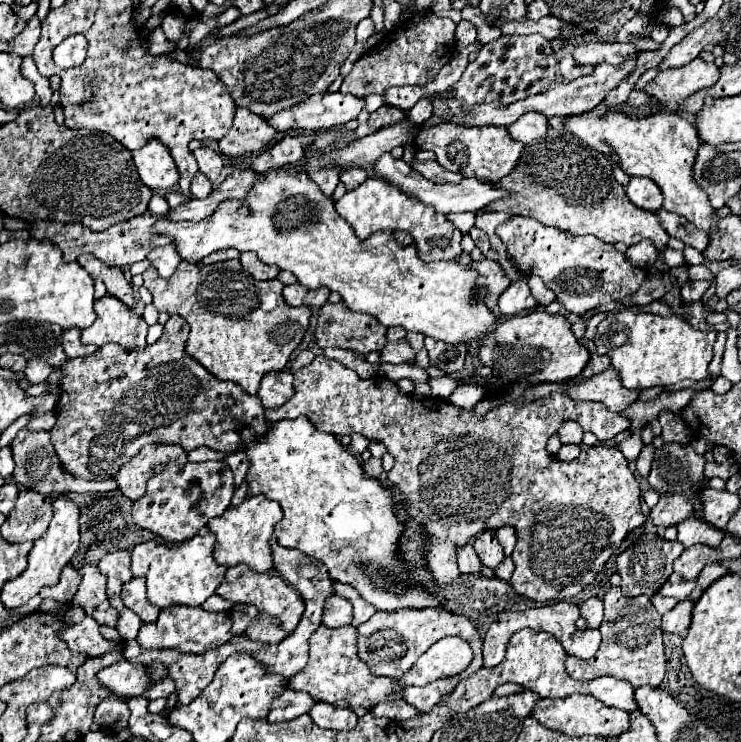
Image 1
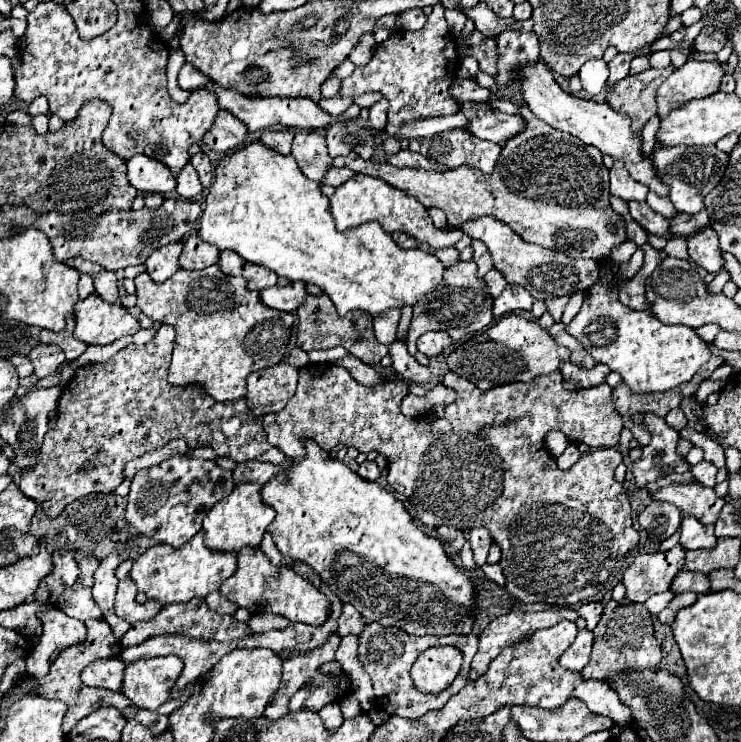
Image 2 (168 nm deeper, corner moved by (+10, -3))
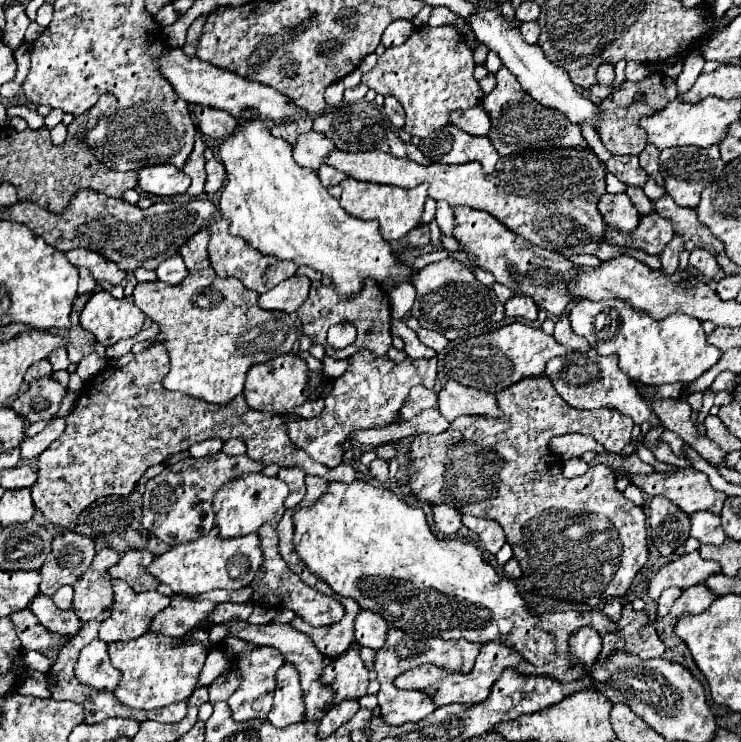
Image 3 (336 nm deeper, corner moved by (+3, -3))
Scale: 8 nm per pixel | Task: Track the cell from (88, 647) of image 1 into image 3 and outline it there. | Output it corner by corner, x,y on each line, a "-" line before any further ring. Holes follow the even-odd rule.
37,595
31,603
29,609
35,613
35,617
39,619
39,623
51,631
51,633
59,633
59,635
75,635
81,627
79,617
75,615
75,611
61,611
51,597
45,595

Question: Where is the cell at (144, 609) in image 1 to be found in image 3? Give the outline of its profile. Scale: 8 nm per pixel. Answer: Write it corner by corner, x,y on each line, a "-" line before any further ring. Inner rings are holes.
131,549
121,557
121,561
117,565
107,569
107,575
111,579
121,579
121,581
129,583
135,591
151,591
157,587
155,577
151,577
151,573
147,571
147,565
153,559
155,559
155,555
151,551

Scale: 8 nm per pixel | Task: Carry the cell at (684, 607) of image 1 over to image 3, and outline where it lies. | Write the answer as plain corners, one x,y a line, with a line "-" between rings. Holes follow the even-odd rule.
703,583
689,587
683,591
683,595
671,607
671,617
679,617
685,611
703,613
715,599
717,599
717,595
711,593
711,589
707,589
707,585
703,585

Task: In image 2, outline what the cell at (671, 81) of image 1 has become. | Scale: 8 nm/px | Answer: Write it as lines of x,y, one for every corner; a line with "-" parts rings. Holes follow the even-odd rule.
688,59
656,91
658,117
668,117
670,111
686,105
690,99
700,99
716,93
722,75
724,67
716,61

